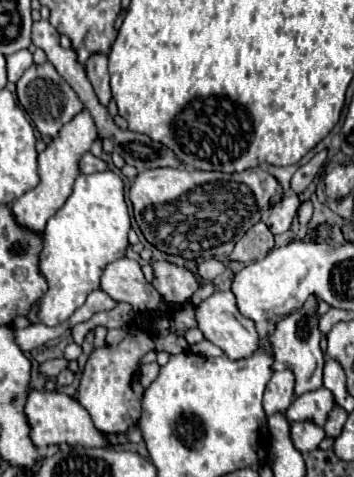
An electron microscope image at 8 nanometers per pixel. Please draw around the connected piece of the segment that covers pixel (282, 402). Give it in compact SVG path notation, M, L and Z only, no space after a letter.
M274 371L270 383L264 391L264 411L266 415L274 415L278 411L286 411L294 399L294 375L292 371Z

